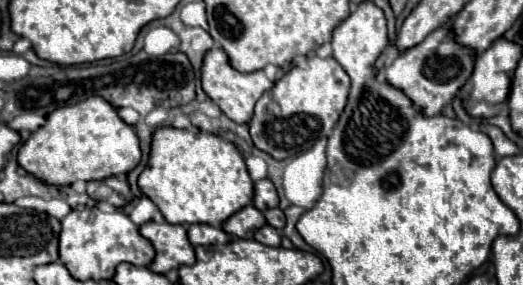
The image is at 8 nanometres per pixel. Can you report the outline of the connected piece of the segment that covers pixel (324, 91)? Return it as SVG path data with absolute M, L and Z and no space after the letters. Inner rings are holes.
M308 56L308 68L294 66L284 74L270 92L266 92L250 120L250 136L256 148L268 152L276 160L286 160L304 150L310 150L316 140L328 138L338 122L350 90L350 78L334 58ZM276 104L276 112L270 108Z

